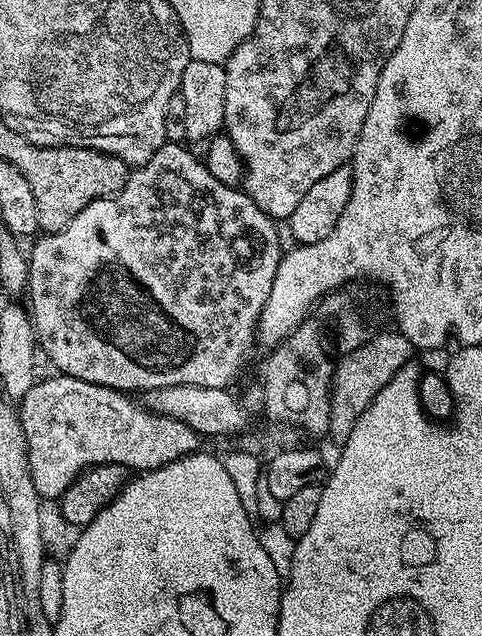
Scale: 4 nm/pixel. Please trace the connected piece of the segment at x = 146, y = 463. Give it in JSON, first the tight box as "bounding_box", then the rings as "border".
{"bounding_box":[18,376,201,499],"border":[[[55,376],[48,377],[45,381],[37,380],[18,401],[20,425],[28,444],[30,477],[41,499],[58,499],[80,478],[85,469],[93,469],[95,465],[124,465],[130,471],[161,469],[201,448],[201,434],[186,422],[153,413],[141,402],[139,405],[138,402],[131,401],[127,392],[98,383],[86,383],[73,377]]]}

